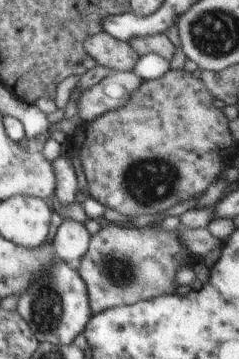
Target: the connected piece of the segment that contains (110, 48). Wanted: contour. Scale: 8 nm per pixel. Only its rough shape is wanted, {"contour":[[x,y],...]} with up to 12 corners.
{"contour":[[100,31],[86,43],[98,65],[132,72],[139,55]]}

